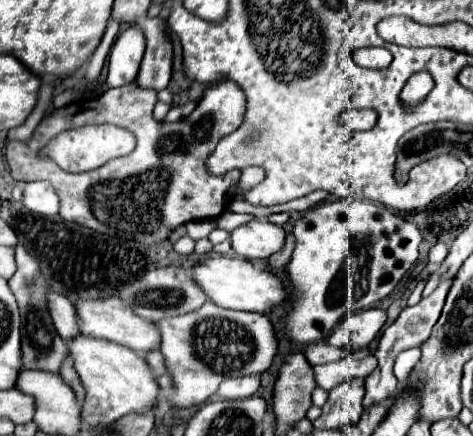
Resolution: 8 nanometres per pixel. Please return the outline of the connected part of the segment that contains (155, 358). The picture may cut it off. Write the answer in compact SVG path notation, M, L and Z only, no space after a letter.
M148 351L148 353L144 355L144 359L146 359L146 363L148 363L154 371L158 371L158 373L166 373L164 359L162 359L162 353L160 353L160 351Z

